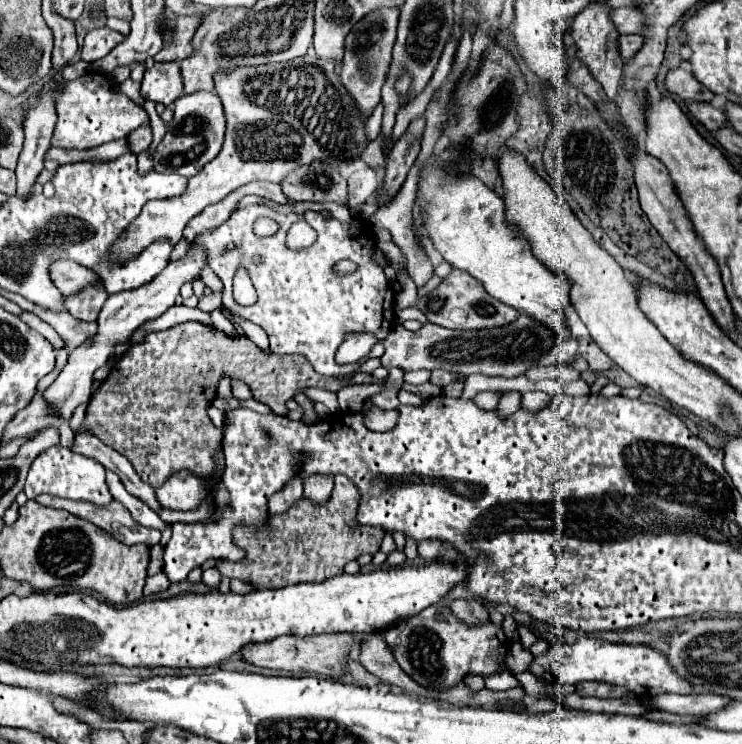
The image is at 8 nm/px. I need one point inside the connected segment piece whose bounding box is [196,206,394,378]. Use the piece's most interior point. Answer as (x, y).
(306, 308)

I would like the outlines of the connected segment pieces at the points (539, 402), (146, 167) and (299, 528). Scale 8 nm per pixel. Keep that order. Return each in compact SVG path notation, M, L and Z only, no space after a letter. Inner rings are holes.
M526 392L522 394L522 400L520 400L520 406L524 410L542 410L546 404L550 402L550 396L544 394L544 392Z
M146 148L144 152L137 155L138 172L140 175L148 173L153 169L153 158L151 156L150 148Z
M342 474L334 480L334 490L326 504L312 504L300 498L282 514L268 514L262 528L236 526L234 544L246 550L246 568L220 568L228 578L256 584L258 588L284 588L298 582L324 582L344 572L347 563L362 554L376 554L384 538L384 530L374 526L352 526L358 512L358 488Z

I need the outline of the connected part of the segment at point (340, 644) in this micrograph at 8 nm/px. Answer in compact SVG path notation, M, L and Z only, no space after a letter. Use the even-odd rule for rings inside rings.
M316 634L310 638L278 636L264 644L260 642L260 644L244 646L240 652L242 652L242 660L254 666L284 670L284 672L294 672L294 674L302 670L302 672L312 672L316 676L324 676L324 678L338 678L350 662L350 652L354 644L356 644L354 634Z

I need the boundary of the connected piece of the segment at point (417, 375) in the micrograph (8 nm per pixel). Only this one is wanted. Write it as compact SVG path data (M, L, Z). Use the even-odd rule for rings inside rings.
M428 370L404 372L404 382L410 382L410 384L424 384L424 382L428 382L428 378L430 378L430 372Z

